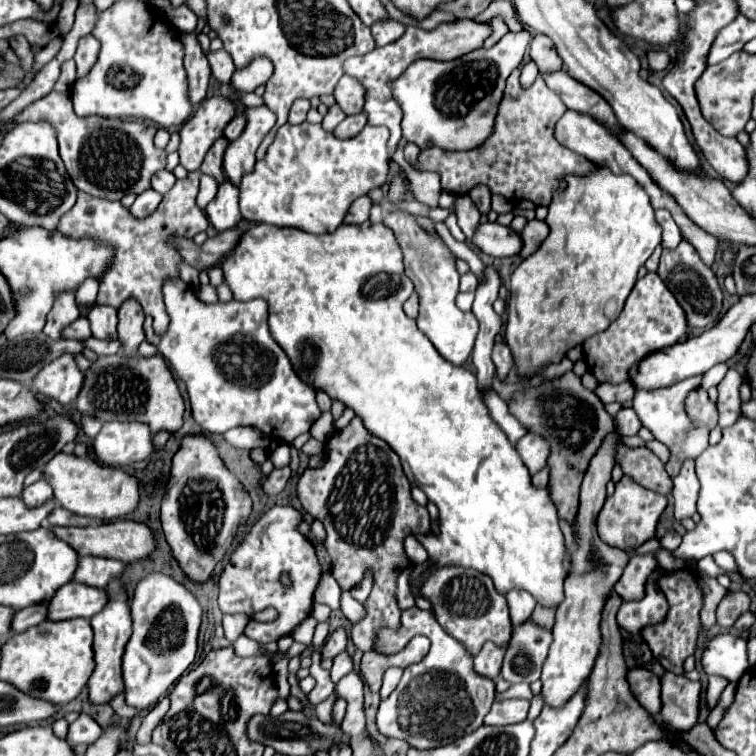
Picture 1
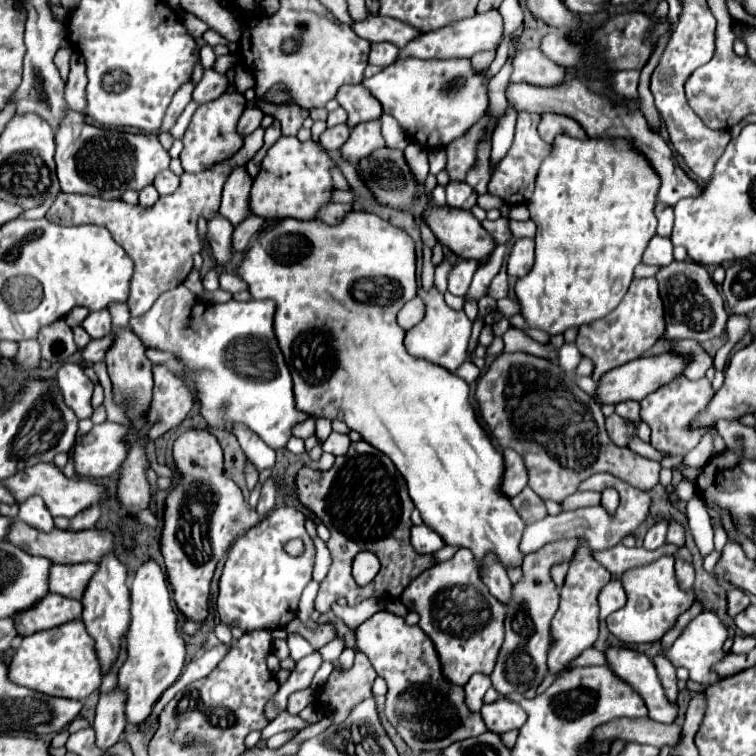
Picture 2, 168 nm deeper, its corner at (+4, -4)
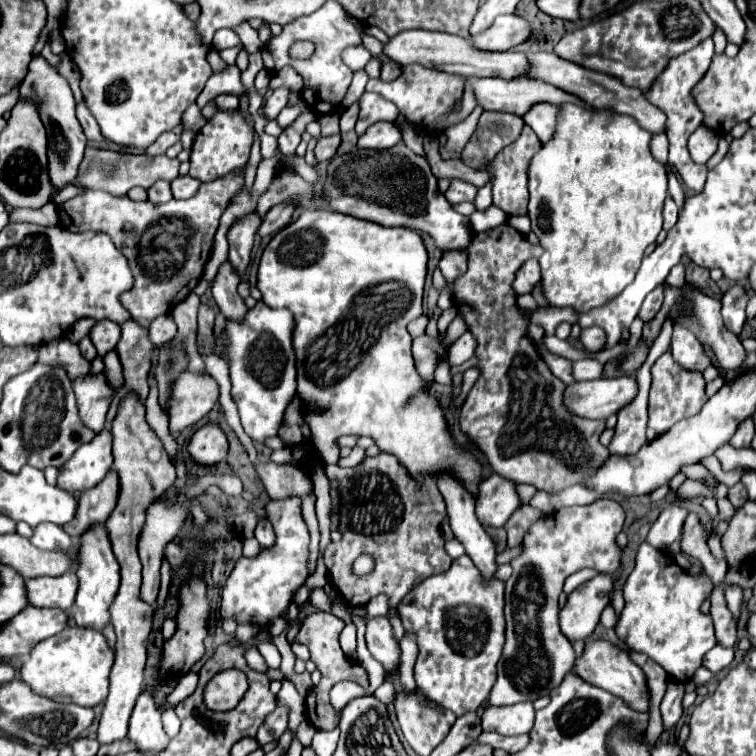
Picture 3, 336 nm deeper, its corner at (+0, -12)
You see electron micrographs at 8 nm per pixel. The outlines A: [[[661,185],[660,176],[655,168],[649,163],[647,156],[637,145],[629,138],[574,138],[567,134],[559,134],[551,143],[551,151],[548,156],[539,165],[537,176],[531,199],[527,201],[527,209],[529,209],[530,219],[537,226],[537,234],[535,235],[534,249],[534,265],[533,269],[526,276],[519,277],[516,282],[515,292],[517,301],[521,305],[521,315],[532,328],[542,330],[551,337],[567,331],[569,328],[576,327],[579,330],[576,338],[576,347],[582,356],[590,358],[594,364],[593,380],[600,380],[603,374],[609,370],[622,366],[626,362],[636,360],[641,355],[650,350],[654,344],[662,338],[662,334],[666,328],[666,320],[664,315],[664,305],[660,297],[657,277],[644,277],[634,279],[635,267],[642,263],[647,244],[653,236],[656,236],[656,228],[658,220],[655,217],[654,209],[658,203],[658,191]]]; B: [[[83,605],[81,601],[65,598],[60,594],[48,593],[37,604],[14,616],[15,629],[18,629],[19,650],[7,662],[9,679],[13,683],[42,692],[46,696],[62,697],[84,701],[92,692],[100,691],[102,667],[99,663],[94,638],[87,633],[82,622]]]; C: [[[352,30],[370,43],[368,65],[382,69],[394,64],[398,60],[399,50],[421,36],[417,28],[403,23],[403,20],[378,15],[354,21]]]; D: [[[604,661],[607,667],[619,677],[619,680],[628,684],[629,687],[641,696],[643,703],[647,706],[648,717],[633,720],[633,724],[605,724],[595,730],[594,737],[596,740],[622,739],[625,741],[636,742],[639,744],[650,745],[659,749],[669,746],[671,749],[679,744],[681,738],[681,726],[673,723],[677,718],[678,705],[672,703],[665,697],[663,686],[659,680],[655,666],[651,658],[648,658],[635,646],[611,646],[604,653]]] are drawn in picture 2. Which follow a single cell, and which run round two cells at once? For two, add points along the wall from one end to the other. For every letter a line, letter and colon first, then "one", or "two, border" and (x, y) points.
A: two, border (633, 278), (623, 298), (612, 311), (578, 328)
B: two, border (81, 619), (71, 619), (54, 627), (40, 629), (19, 638)
C: two, border (370, 43), (388, 41), (399, 49)
D: two, border (647, 717), (662, 723), (672, 723)

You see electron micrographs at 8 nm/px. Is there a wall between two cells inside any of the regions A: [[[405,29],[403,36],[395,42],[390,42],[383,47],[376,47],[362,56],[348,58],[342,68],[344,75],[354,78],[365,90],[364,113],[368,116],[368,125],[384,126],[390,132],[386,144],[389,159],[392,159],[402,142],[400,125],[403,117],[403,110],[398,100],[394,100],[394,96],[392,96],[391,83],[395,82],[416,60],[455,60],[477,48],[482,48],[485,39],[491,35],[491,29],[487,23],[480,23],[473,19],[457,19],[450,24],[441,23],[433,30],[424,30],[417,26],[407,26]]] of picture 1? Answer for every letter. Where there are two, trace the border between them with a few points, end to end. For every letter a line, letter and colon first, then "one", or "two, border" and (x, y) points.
A: one

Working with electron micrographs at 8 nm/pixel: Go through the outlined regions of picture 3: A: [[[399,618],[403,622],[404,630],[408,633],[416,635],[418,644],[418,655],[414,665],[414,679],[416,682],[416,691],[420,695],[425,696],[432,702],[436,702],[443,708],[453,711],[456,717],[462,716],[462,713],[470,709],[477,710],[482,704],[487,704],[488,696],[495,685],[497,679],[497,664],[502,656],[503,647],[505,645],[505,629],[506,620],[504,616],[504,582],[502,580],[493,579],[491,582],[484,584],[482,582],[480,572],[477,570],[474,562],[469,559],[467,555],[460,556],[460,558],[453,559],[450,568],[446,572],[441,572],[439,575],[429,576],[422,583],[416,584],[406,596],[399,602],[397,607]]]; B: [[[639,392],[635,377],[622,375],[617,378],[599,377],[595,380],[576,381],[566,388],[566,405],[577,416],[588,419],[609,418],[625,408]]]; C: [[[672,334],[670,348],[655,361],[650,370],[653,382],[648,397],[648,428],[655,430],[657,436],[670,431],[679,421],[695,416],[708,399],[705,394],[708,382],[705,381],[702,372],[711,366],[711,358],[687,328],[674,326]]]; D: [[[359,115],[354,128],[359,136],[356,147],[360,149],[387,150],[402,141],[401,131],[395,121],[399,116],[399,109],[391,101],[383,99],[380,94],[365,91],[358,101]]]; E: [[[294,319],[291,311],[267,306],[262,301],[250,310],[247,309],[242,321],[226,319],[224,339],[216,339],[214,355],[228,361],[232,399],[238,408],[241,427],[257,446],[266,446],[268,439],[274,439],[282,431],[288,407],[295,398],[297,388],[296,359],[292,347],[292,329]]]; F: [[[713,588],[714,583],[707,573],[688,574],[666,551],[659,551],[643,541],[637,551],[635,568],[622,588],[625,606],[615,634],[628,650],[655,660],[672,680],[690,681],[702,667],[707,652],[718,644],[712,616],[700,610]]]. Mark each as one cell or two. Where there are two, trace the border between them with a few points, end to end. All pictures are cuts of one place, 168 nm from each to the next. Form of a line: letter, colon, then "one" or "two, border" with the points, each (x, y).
A: one
B: one
C: two, border (669, 350), (672, 358), (680, 366), (689, 371), (701, 373)
D: two, border (394, 123), (384, 120), (376, 121), (359, 136)
E: one
F: one

